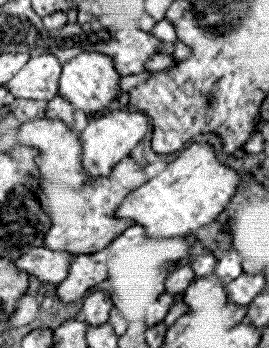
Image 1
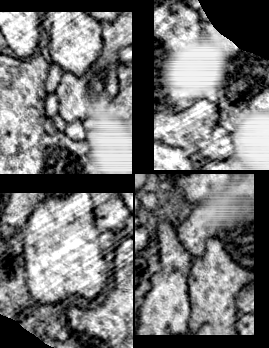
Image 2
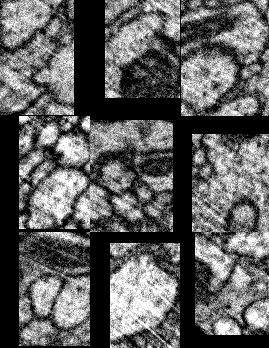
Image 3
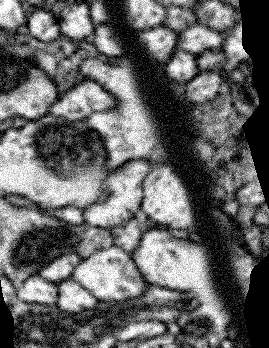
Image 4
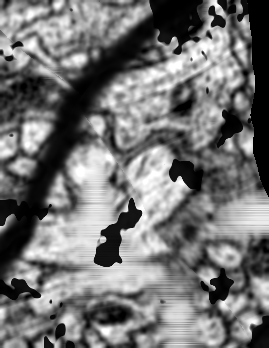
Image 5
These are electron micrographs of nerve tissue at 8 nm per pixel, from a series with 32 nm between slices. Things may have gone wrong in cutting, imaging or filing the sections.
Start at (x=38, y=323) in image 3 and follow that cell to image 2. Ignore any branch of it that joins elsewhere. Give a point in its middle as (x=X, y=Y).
(x=264, y=102)

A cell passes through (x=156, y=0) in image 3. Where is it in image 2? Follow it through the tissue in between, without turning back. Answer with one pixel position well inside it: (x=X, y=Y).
(x=180, y=130)

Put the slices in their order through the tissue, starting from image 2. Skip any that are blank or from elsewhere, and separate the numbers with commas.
2, 4, 1, 5, 3

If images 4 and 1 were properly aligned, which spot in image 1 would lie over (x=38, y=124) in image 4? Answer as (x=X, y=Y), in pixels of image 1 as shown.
(x=5, y=252)

